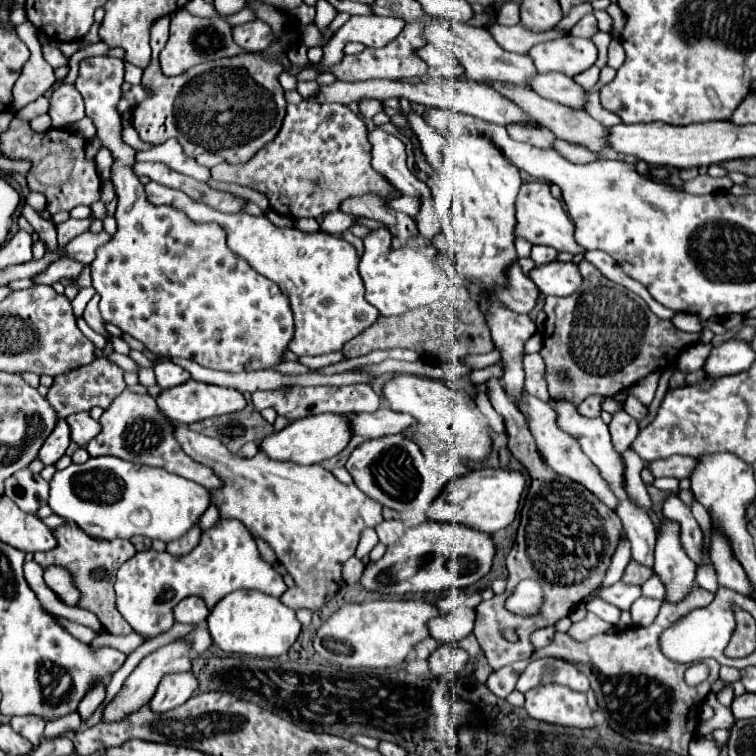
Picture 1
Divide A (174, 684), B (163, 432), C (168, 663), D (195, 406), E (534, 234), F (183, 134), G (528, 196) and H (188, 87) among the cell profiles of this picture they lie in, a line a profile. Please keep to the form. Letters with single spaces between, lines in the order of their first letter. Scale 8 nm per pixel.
A
B
C
D
E G
F H

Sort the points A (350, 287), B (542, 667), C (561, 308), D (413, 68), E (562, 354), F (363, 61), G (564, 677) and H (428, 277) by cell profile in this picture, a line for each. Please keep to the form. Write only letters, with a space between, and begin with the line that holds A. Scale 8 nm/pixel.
A
B G
C E
D F
H

